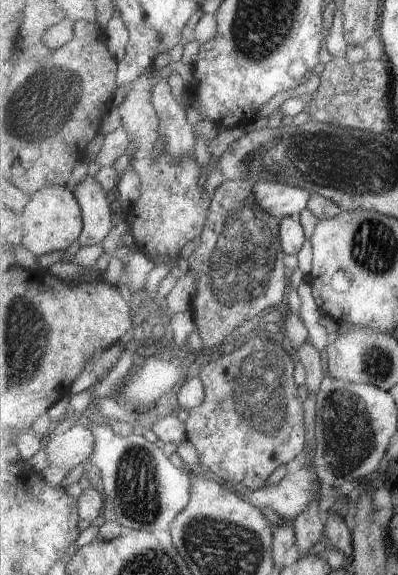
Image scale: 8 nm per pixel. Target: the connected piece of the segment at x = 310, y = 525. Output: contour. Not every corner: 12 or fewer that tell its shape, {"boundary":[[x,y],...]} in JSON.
{"boundary":[[312,501],[293,522],[299,557],[326,535],[318,515],[318,501]]}

